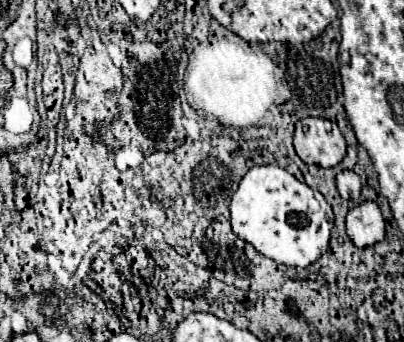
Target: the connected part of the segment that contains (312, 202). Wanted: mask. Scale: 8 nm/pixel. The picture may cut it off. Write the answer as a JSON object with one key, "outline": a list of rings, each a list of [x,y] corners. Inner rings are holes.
{"outline":[[[276,164],[248,170],[232,196],[230,214],[232,232],[278,264],[306,268],[328,250],[334,220],[330,204],[318,190],[312,190]]]}

